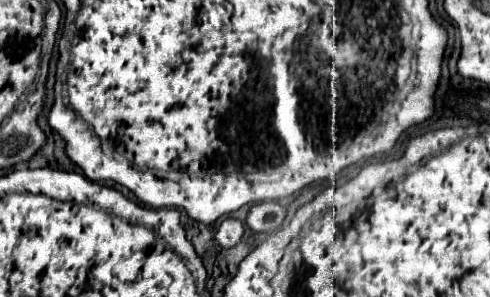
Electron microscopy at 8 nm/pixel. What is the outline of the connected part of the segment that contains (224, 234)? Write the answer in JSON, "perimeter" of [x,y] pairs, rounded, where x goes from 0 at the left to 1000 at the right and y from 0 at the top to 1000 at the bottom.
{"perimeter":[[[461,734],[461,741],[453,741],[453,754],[449,754],[449,768],[445,768],[445,781],[441,781],[437,801],[441,801],[441,815],[453,835],[469,835],[469,828],[478,828],[478,822],[490,815],[494,781],[498,781],[498,768],[494,768],[490,741]]]}

